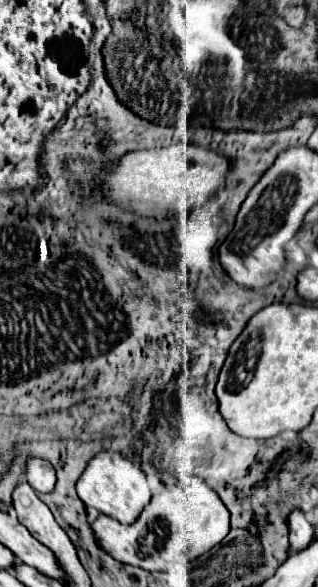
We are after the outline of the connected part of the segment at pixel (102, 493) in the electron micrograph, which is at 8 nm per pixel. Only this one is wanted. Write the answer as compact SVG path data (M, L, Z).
M100 451L88 461L84 473L76 483L76 491L86 507L96 507L98 511L118 519L120 523L136 521L144 505L148 505L150 501L150 487L144 471L128 461L124 455L114 451Z

